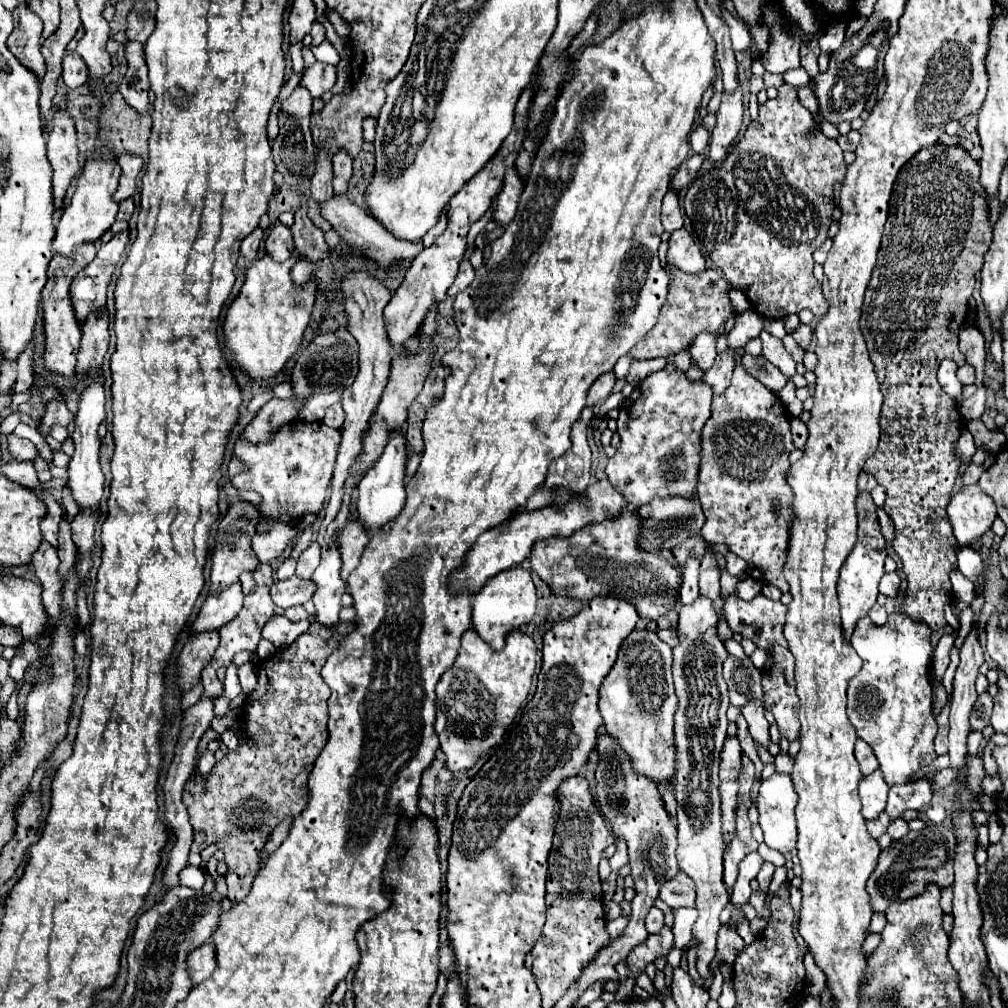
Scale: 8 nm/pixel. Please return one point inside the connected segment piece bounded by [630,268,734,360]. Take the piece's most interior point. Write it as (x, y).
(698, 303)

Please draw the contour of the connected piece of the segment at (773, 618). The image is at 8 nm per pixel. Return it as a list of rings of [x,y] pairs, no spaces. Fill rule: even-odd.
[[[756,594],[750,602],[740,600],[738,596],[730,596],[724,602],[724,616],[732,632],[742,634],[762,650],[770,650],[774,644],[788,646],[782,634],[786,612],[788,606],[774,602],[764,594]]]

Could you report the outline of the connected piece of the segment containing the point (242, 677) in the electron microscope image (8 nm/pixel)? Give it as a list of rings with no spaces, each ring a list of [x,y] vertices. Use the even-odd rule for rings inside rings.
[[[244,664],[238,668],[238,680],[240,680],[240,686],[242,686],[242,692],[248,696],[254,688],[256,688],[256,668],[252,664]]]

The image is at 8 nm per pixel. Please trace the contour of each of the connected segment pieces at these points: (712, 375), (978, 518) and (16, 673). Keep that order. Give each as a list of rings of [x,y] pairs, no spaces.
[[[728,348],[726,352],[718,354],[716,360],[714,360],[714,364],[712,364],[712,368],[704,372],[702,378],[704,378],[704,382],[712,384],[712,390],[714,390],[714,392],[722,392],[722,390],[728,388],[732,370],[734,370],[734,366],[736,366],[736,364],[734,364],[734,362],[736,362],[736,354],[742,356],[744,350],[742,350],[742,348],[738,348],[738,350],[730,350],[730,348]]]
[[[974,484],[952,496],[948,504],[948,518],[958,544],[970,546],[990,530],[996,518],[996,506],[992,498],[988,498],[988,494],[984,494],[980,486]]]
[[[28,646],[28,650],[22,656],[14,656],[14,660],[10,664],[10,676],[14,680],[22,680],[24,678],[24,666],[28,666],[28,662],[32,662],[32,658],[36,658],[36,650],[32,650],[32,646]]]

